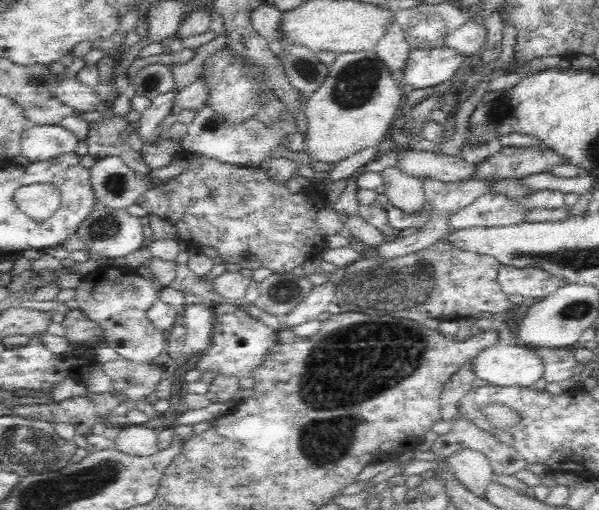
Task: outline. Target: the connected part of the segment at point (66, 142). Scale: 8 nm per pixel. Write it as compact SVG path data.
M26 125L20 138L21 155L32 162L43 162L71 154L79 141L76 134L56 125Z

